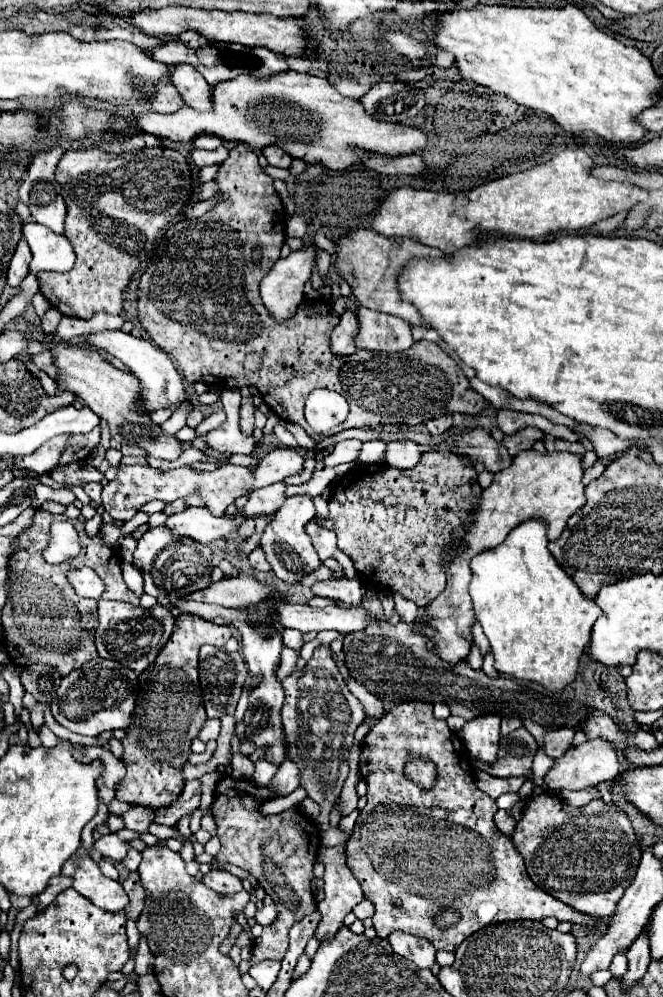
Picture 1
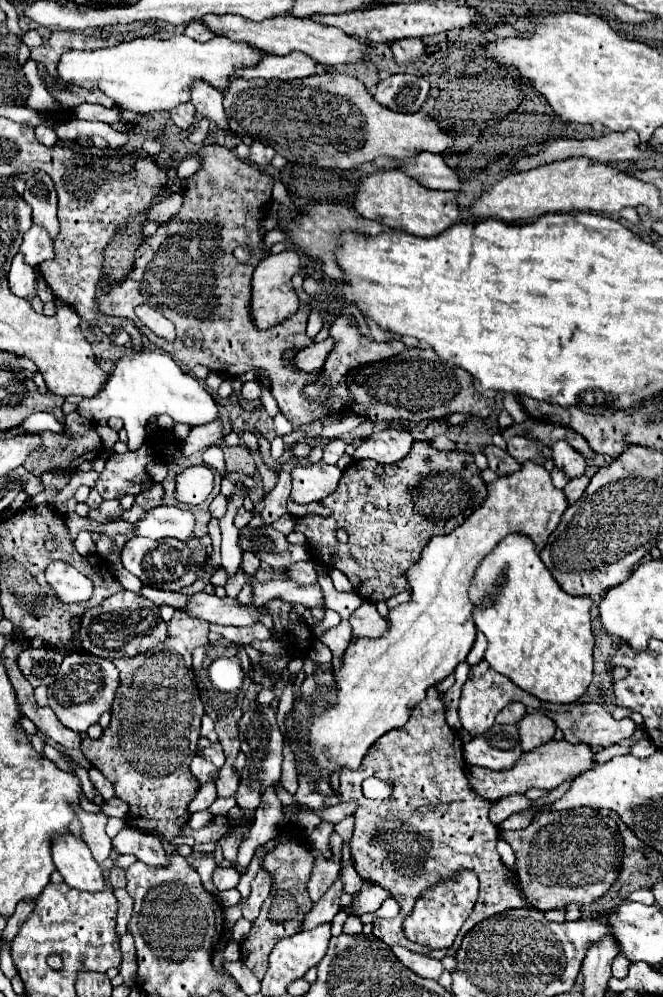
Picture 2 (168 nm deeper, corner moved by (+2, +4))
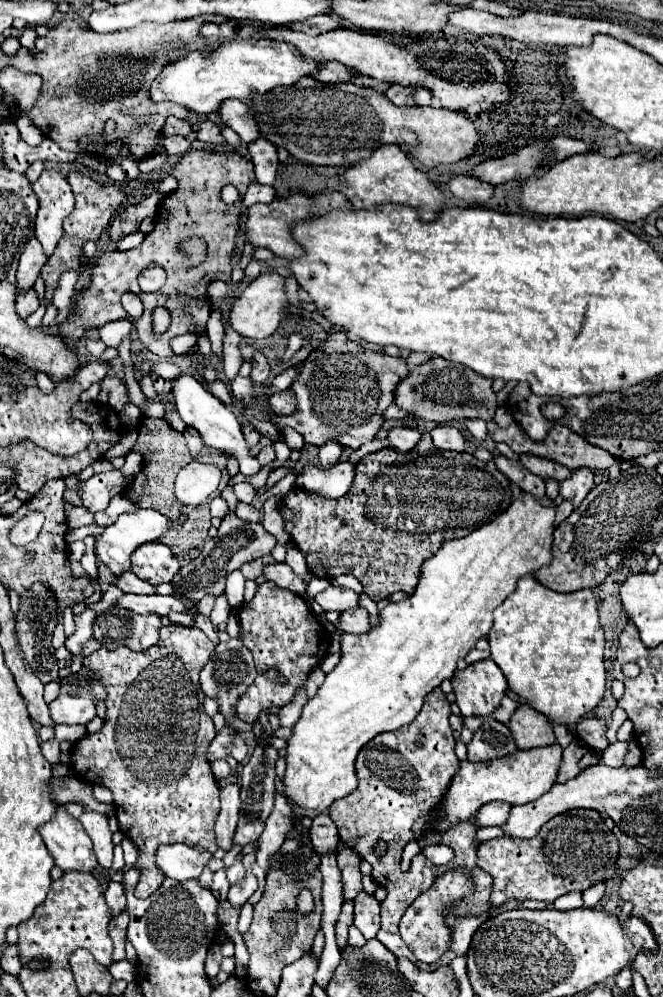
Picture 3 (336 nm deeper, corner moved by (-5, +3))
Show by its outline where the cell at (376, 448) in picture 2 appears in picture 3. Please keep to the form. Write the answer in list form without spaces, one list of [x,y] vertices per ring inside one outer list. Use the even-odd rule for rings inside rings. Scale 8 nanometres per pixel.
[[[396,427],[388,433],[388,441],[390,441],[390,447],[398,449],[400,453],[406,453],[410,451],[418,441],[420,441],[420,431],[418,429],[406,429],[406,427]]]

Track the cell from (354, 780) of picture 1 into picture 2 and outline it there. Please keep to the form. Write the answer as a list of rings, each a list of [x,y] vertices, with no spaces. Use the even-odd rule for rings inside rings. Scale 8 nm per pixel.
[[[352,815],[344,818],[339,824],[334,826],[334,831],[337,832],[344,842],[349,842],[353,833],[354,817]]]

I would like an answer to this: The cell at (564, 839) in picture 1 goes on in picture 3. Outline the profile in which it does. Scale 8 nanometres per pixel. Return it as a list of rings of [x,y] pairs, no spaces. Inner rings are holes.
[[[572,809],[550,819],[534,839],[498,837],[478,847],[478,867],[492,875],[488,905],[502,907],[506,901],[540,899],[552,903],[570,891],[586,891],[590,885],[608,879],[616,869],[618,841],[604,825],[598,811]]]

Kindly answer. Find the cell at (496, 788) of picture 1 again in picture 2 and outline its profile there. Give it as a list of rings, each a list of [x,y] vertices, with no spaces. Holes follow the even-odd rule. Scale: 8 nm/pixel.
[[[527,714],[519,722],[519,732],[521,732],[521,748],[523,752],[531,752],[547,742],[553,740],[557,732],[557,724],[541,714]]]

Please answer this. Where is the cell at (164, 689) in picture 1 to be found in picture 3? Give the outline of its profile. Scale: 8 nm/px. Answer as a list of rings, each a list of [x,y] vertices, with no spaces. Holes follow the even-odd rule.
[[[168,625],[160,629],[160,639],[146,651],[134,653],[128,647],[114,651],[98,649],[84,657],[84,667],[96,673],[106,689],[106,719],[98,733],[80,737],[70,749],[72,773],[80,781],[92,785],[104,785],[114,795],[116,819],[120,831],[138,847],[138,861],[134,867],[140,871],[140,879],[134,895],[138,899],[150,897],[164,881],[162,869],[156,865],[156,849],[160,845],[184,843],[202,845],[208,853],[216,853],[218,845],[214,839],[214,823],[220,811],[220,787],[214,783],[210,761],[206,759],[208,745],[216,737],[212,719],[204,711],[204,691],[200,689],[198,675],[208,663],[214,651],[214,643],[196,627]]]

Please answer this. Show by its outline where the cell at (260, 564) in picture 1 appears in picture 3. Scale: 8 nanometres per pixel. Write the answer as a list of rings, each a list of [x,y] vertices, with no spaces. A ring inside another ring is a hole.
[[[254,559],[254,561],[246,563],[246,565],[242,565],[240,571],[242,571],[242,575],[244,575],[246,579],[256,579],[258,575],[262,575],[262,567],[264,567],[262,559]]]

